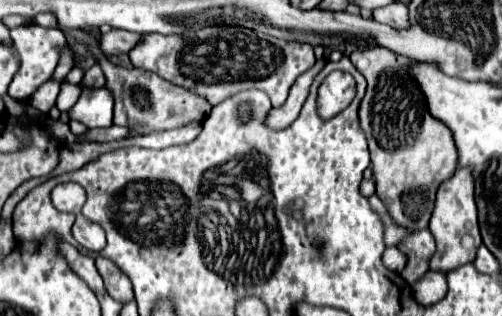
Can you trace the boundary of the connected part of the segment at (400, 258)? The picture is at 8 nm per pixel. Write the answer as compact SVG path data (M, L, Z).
M392 246L392 248L386 248L384 250L382 262L384 262L384 266L388 270L399 272L399 269L403 269L404 264L408 262L408 256L402 250L398 250L396 246Z

